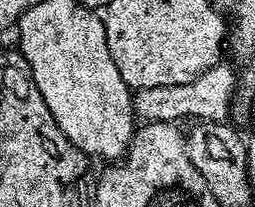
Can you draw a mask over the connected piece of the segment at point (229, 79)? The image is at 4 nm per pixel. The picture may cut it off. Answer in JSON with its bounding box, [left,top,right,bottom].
[131,64,237,123]

